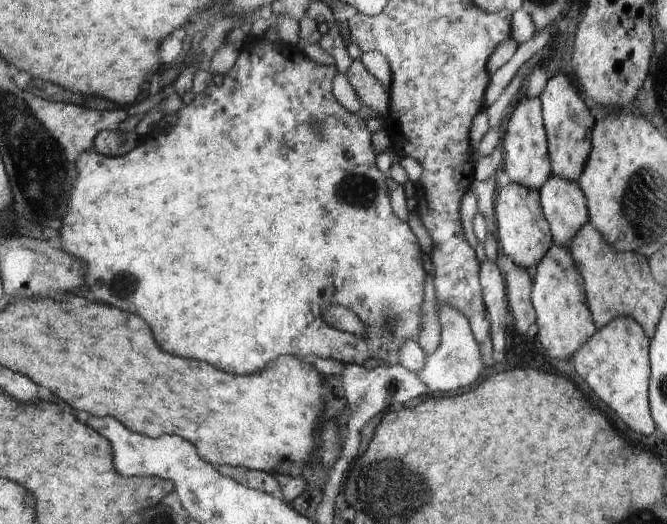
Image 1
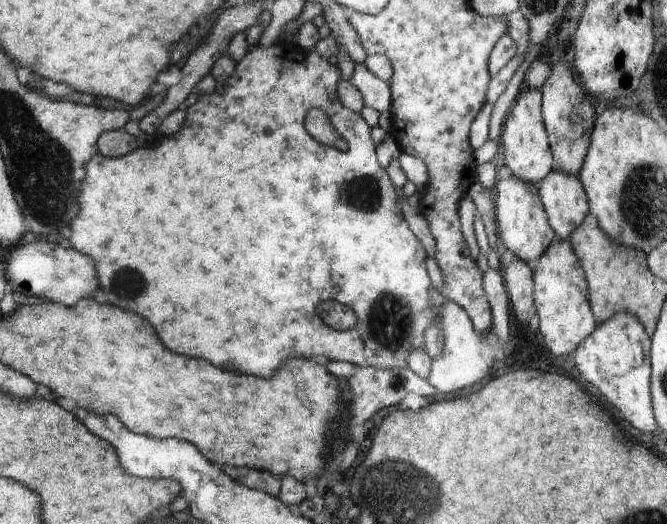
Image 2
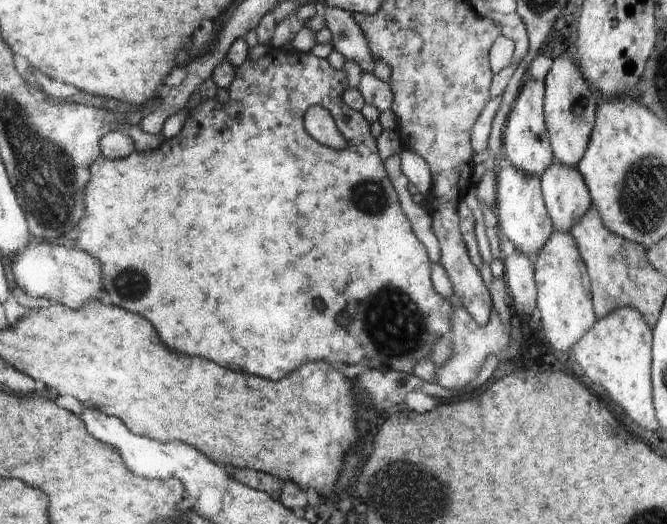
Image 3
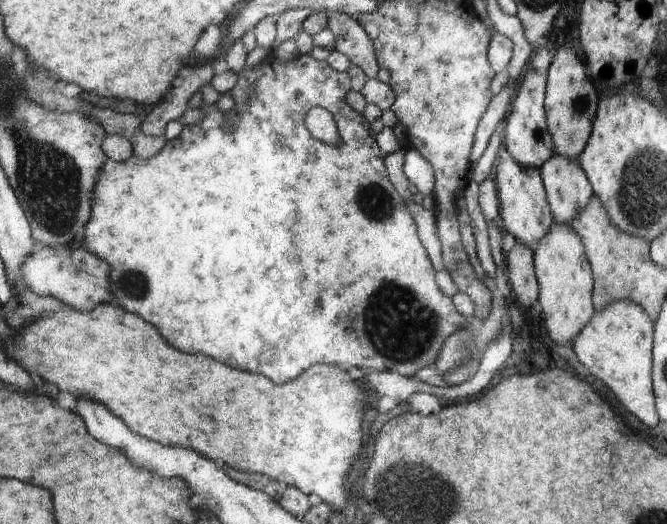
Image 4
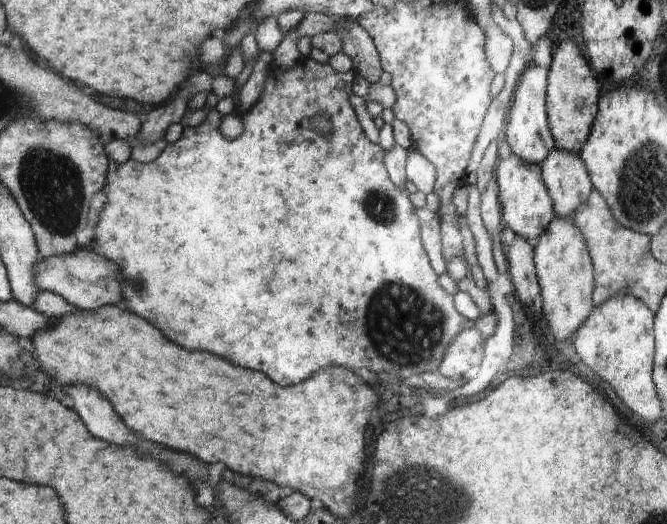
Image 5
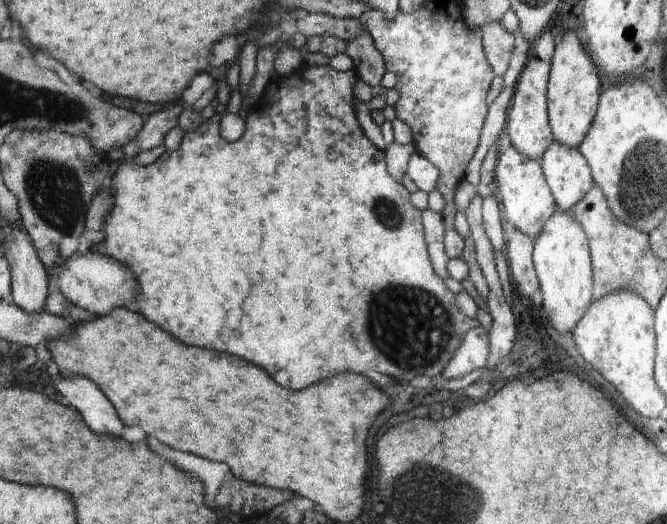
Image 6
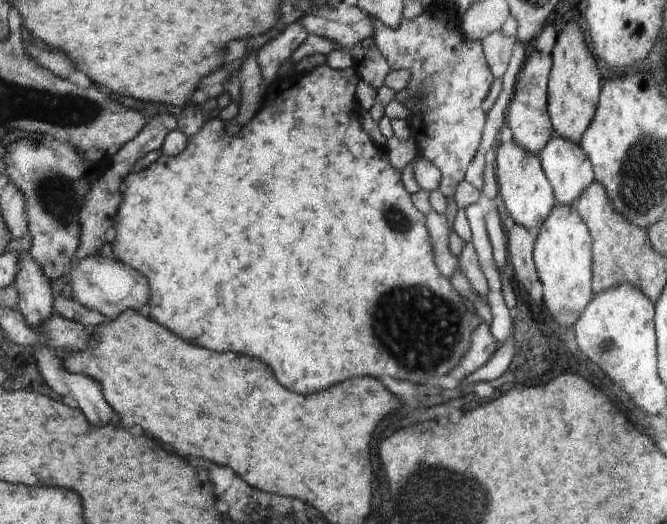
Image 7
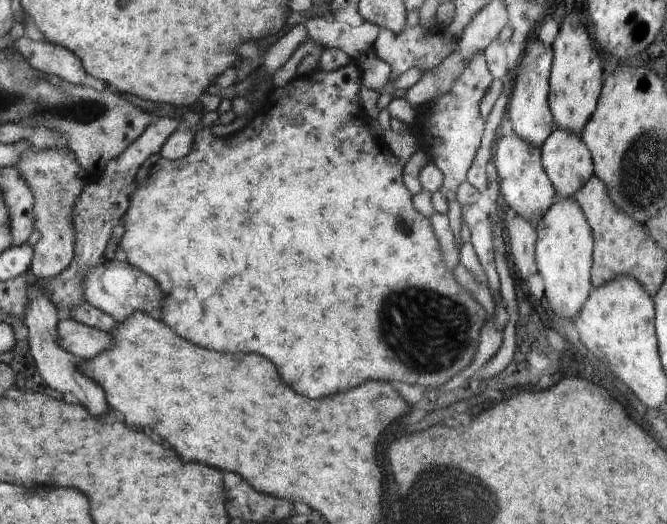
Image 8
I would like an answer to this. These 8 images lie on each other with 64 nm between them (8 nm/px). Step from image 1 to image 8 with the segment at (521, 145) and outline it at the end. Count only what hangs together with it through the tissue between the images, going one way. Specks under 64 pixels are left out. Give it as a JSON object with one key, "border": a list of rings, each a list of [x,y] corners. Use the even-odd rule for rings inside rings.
{"border":[[[536,38],[532,40],[534,41],[523,47],[523,58],[517,67],[516,82],[514,82],[512,98],[509,99],[508,116],[518,139],[540,149],[548,136],[556,129],[547,102],[553,51],[551,46],[543,46]]]}

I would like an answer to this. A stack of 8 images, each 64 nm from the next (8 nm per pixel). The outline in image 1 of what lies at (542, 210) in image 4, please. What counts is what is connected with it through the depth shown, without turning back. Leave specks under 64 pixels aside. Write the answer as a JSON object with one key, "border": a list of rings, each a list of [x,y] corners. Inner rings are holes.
{"border":[[[510,182],[498,187],[495,195],[496,241],[502,252],[522,268],[536,266],[554,244],[550,226],[539,202],[539,191]]]}

